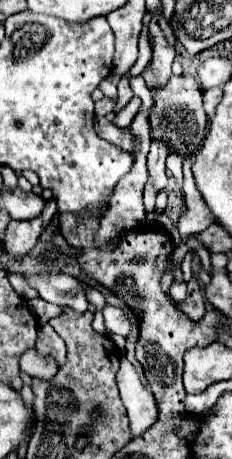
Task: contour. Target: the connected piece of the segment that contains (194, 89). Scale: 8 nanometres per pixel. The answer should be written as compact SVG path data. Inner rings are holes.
M172 75L168 83L164 83L152 93L152 97L154 97L154 107L152 113L148 115L152 139L164 141L170 149L180 153L182 157L194 155L202 147L210 129L208 115L202 107L202 91L198 81L190 75L178 75L178 77Z

